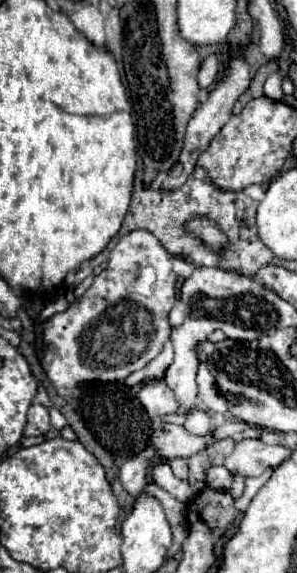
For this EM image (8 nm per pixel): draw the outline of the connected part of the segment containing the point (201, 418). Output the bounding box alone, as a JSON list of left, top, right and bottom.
[183,410,211,436]

